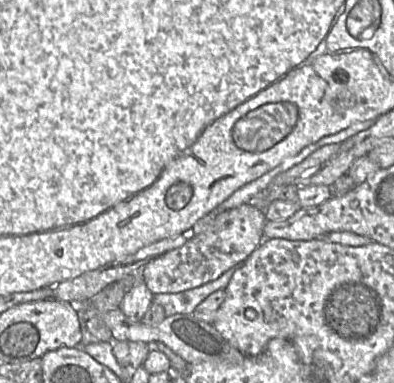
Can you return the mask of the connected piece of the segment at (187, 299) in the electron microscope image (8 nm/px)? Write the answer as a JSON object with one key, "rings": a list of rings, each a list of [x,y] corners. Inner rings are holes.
{"rings":[[[237,264],[224,272],[216,280],[201,286],[188,289],[179,293],[154,294],[153,303],[160,304],[165,311],[166,317],[175,314],[192,314],[195,308],[211,293],[225,289],[230,282],[234,272],[242,264]]]}

